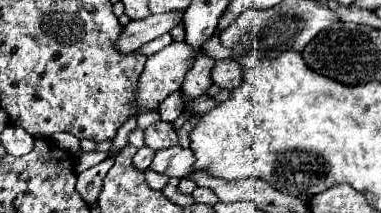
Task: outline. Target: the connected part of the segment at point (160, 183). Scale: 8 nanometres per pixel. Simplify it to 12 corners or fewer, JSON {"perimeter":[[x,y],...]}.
{"perimeter":[[145,171],[145,181],[151,189],[163,189],[169,181],[167,175]]}

